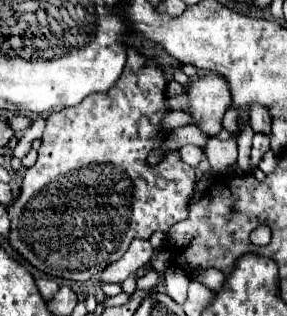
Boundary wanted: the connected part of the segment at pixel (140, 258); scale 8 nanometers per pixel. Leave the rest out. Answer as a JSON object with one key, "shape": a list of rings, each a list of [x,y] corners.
{"shape":[[[132,241],[130,249],[114,261],[114,265],[108,265],[100,273],[102,283],[122,283],[130,275],[134,275],[140,267],[144,267],[152,257],[152,245],[148,241]]]}

